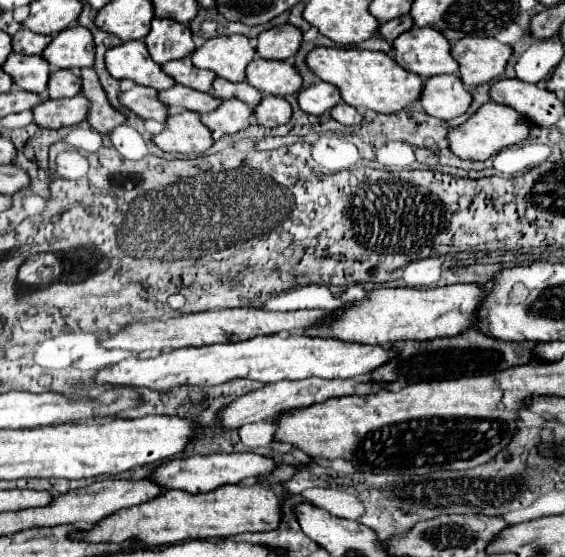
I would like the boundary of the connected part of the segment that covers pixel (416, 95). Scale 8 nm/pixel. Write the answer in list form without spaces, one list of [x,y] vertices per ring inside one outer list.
[[[317,47],[307,55],[307,65],[313,73],[339,87],[345,103],[359,111],[373,109],[377,113],[399,113],[417,103],[423,95],[423,77],[403,69],[391,55],[383,51],[363,51],[355,47]]]

